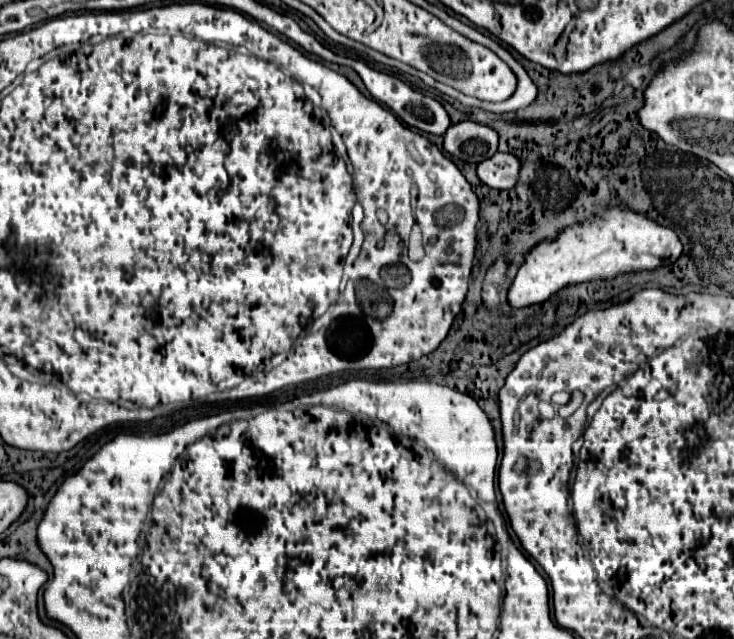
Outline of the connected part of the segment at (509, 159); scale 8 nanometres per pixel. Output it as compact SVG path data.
M497 152L493 158L483 160L477 166L477 176L491 188L509 190L517 184L521 172L521 160L509 152Z

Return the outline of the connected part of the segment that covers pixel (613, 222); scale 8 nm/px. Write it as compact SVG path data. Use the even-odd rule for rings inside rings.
M613 208L613 212L605 212L605 216L597 216L597 220L589 220L589 224L565 228L557 240L535 246L525 256L523 266L509 288L509 304L521 308L545 302L551 294L571 282L613 278L633 270L653 270L663 264L663 260L677 260L681 250L681 240L673 230L663 228L653 220L645 220L645 216L629 212L627 208Z

